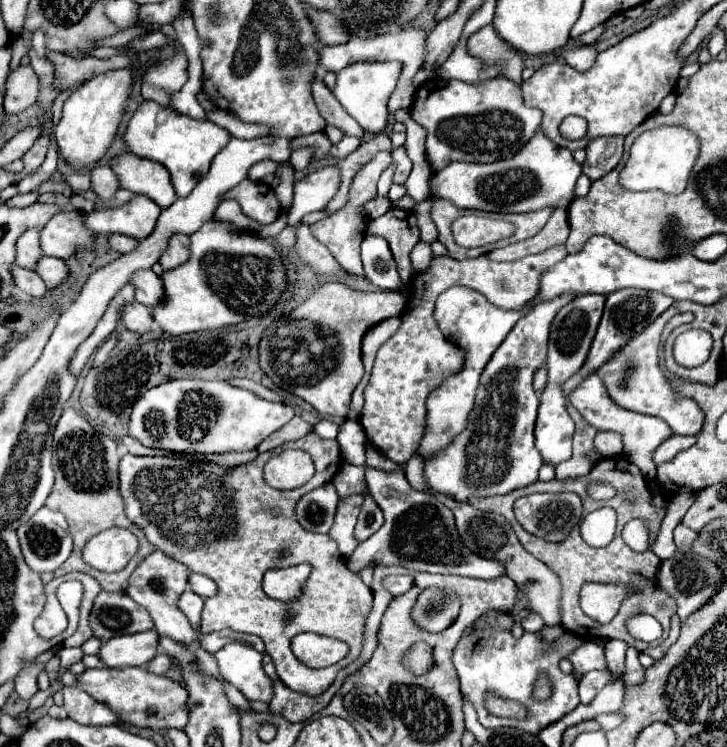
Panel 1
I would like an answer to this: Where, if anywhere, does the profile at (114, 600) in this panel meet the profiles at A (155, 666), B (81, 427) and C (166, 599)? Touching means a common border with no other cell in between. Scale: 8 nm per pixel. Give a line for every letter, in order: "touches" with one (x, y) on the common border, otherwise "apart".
A: apart
B: touches (113, 591)
C: touches (142, 607)

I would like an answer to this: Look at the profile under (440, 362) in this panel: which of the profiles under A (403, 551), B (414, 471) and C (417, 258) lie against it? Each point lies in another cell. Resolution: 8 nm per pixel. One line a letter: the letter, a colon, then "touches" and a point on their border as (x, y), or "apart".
A: touches (363, 430)
B: touches (410, 457)
C: touches (428, 267)

